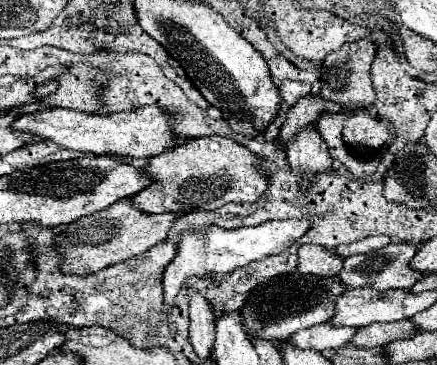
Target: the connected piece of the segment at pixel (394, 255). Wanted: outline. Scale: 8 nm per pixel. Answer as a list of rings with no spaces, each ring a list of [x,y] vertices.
[[[387,244],[381,250],[375,252],[367,252],[367,254],[359,254],[359,256],[349,256],[343,260],[343,270],[339,274],[339,280],[345,284],[345,288],[373,288],[377,292],[385,292],[385,290],[407,290],[411,288],[419,278],[421,272],[415,272],[409,268],[411,258],[415,256],[417,246],[409,246],[409,244]]]

